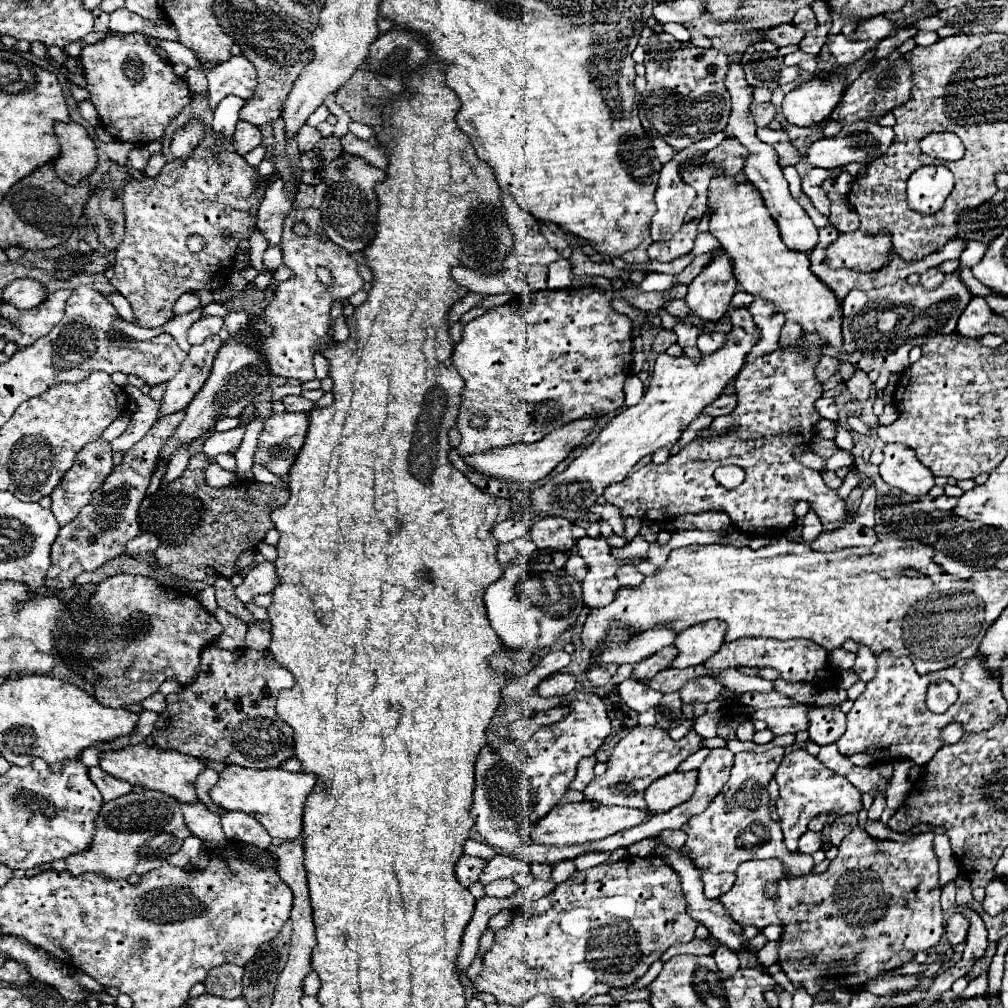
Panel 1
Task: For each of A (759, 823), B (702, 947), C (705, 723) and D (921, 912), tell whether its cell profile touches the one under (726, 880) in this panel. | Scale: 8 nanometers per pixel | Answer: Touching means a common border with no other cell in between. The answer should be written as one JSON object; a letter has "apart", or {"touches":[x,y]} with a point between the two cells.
{"A":{"touches":[717,872]},"B":"apart","C":"apart","D":{"touches":[731,886]}}

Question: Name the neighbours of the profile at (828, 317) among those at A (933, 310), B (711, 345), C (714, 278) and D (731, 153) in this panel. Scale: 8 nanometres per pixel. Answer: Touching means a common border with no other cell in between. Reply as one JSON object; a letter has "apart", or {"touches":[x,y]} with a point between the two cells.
{"A":{"touches":[841,326]},"B":"apart","C":{"touches":[732,267]},"D":{"touches":[724,172]}}

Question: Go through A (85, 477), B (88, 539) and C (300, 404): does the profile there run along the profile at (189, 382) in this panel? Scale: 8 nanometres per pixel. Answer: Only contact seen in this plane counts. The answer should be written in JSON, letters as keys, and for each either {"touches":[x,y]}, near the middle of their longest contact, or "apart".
{"A":"apart","B":{"touches":[173,412]},"C":"apart"}

